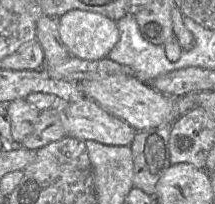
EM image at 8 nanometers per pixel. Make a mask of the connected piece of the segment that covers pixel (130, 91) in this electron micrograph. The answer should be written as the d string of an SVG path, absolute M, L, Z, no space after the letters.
M117 74L79 82L85 98L94 101L111 115L129 124L136 131L144 131L162 124L173 124L176 117L176 104L173 97L159 93L133 75Z

